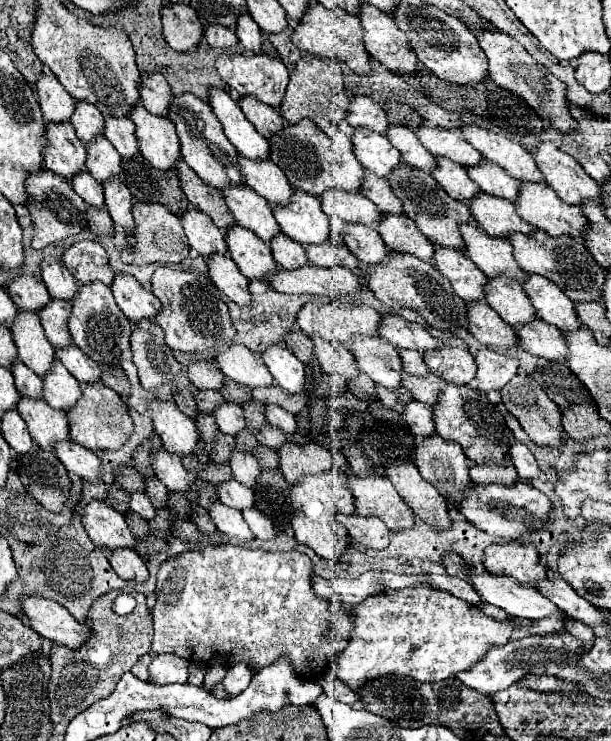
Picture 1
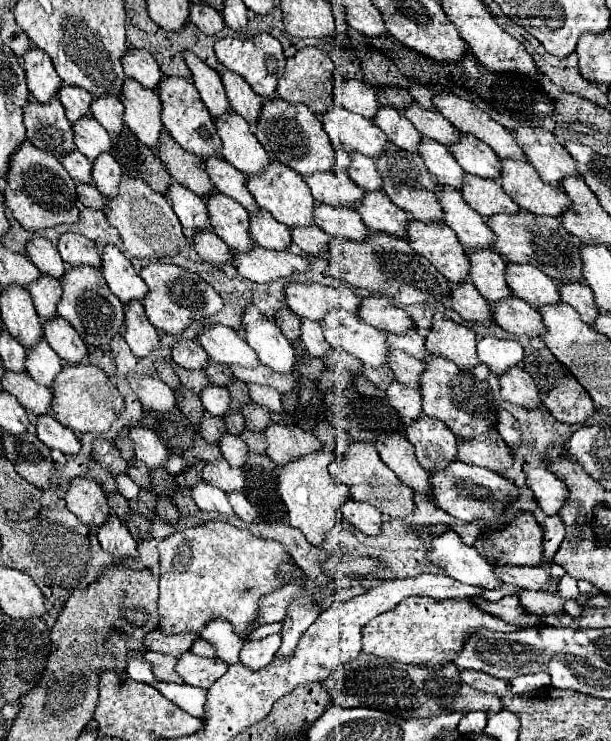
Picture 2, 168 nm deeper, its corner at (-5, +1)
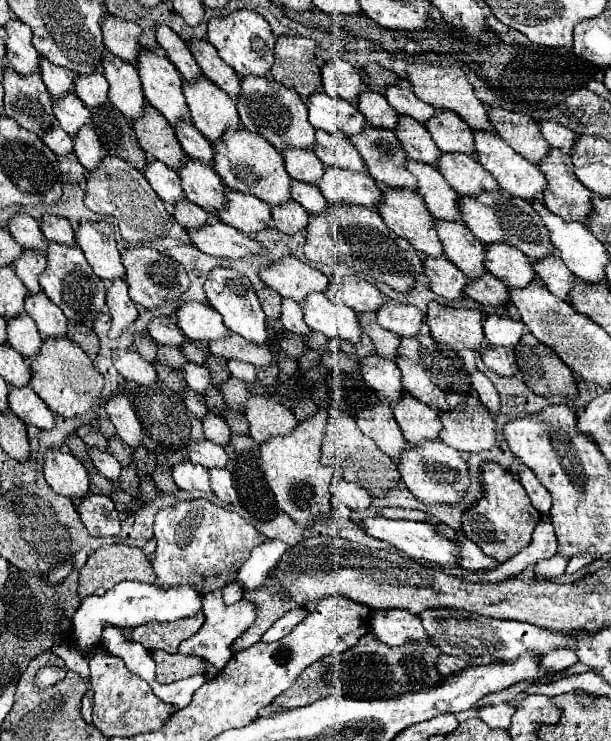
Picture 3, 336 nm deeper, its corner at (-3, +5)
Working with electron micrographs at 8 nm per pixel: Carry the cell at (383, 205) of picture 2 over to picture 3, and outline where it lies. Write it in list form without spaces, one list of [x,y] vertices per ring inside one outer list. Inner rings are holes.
[[[327,165],[323,177],[317,181],[321,195],[329,203],[355,203],[375,209],[381,203],[381,191],[369,173],[349,171],[337,165]]]

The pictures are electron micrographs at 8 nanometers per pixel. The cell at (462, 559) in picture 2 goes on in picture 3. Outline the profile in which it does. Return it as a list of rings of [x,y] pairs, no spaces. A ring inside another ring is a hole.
[[[377,515],[377,517],[363,517],[359,529],[363,529],[369,537],[375,537],[379,541],[385,541],[397,547],[399,551],[407,553],[413,559],[433,563],[437,567],[457,565],[457,545],[453,545],[453,541],[445,541],[445,537],[437,537],[437,533],[433,533],[433,529],[429,529],[429,525],[425,523],[405,521],[405,519],[387,519],[387,517]]]

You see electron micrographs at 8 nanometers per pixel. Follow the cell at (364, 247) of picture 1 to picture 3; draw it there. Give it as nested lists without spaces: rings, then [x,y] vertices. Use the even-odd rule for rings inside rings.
[[[291,179],[291,199],[301,203],[309,213],[323,213],[327,209],[325,197],[321,197],[321,191],[315,185]]]

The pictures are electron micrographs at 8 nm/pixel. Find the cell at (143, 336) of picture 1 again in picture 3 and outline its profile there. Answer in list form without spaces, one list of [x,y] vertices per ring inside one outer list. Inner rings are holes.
[[[113,279],[111,283],[107,283],[107,291],[105,291],[105,301],[107,301],[107,309],[111,315],[111,331],[109,337],[115,339],[121,335],[121,331],[133,323],[137,319],[137,307],[131,301],[129,293],[127,293],[127,285],[123,279]]]

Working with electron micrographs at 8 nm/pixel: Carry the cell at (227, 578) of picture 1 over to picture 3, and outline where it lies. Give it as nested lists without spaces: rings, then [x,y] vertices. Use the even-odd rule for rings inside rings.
[[[207,499],[181,501],[173,507],[165,507],[155,515],[155,539],[157,551],[153,569],[161,585],[177,585],[177,581],[193,581],[201,595],[209,589],[225,587],[233,569],[241,567],[251,549],[263,543],[257,529],[249,525],[239,513],[215,505]]]

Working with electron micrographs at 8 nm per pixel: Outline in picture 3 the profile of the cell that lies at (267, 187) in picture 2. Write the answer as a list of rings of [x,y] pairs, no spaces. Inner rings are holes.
[[[229,127],[221,141],[213,143],[213,169],[215,173],[221,177],[221,181],[225,185],[229,185],[229,189],[235,191],[243,191],[243,193],[253,193],[255,197],[263,199],[269,205],[283,205],[285,201],[289,201],[289,173],[285,173],[285,165],[281,161],[281,153],[265,139],[259,137],[257,133],[239,127],[233,129]]]

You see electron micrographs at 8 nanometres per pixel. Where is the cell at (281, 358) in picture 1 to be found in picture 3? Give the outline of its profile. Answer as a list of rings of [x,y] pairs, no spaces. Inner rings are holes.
[[[215,267],[215,269],[211,269],[203,289],[205,289],[209,305],[223,317],[223,323],[227,325],[227,329],[231,329],[233,333],[245,337],[247,341],[255,341],[259,345],[269,341],[269,333],[267,333],[267,325],[265,325],[265,313],[261,309],[261,303],[255,295],[251,281],[245,275],[241,275],[235,269]]]

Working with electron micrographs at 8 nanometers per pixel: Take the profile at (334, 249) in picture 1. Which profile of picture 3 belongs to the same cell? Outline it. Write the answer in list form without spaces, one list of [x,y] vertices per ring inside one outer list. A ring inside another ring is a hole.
[[[287,201],[285,205],[271,207],[271,217],[271,225],[283,233],[305,233],[309,213],[301,209],[301,205],[297,205],[295,201]]]

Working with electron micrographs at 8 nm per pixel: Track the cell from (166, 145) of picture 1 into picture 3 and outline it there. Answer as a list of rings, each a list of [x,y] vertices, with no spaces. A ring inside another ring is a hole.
[[[105,49],[101,63],[103,75],[109,83],[109,101],[127,117],[139,117],[145,97],[135,67],[113,55],[109,49]]]

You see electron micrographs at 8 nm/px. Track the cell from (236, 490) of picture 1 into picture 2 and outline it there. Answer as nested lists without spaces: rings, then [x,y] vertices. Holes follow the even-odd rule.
[[[219,459],[215,463],[205,463],[203,479],[207,483],[223,489],[225,493],[233,493],[233,491],[243,491],[245,489],[243,471],[231,467],[225,459]]]

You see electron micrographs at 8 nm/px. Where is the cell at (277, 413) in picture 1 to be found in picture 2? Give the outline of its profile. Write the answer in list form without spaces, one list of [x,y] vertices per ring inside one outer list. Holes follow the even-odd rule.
[[[247,385],[249,387],[249,395],[251,399],[261,405],[263,409],[267,411],[273,411],[273,413],[283,413],[283,401],[281,401],[281,395],[271,389],[271,387],[263,387],[263,385]]]

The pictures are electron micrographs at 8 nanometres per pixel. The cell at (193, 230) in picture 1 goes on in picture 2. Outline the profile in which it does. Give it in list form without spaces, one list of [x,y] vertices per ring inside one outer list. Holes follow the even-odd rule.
[[[171,183],[171,189],[165,197],[171,201],[171,207],[177,213],[183,229],[189,229],[193,233],[211,231],[207,205],[201,197],[197,197],[179,183]]]

